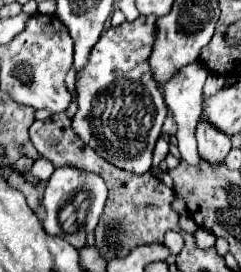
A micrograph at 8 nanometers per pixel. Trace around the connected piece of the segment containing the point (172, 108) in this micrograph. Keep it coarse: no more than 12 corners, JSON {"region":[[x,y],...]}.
{"region":[[201,62],[181,68],[163,86],[179,126],[179,152],[199,164],[195,126],[209,70]]}

